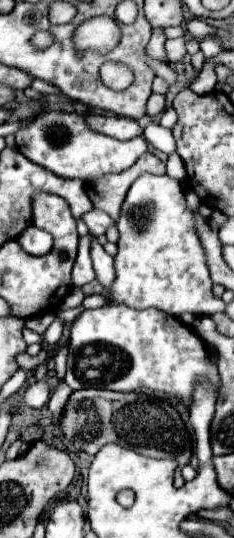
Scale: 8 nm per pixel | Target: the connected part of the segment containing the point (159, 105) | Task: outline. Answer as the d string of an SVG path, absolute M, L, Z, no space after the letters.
M151 94L147 100L147 116L157 116L165 110L165 96L163 94Z

